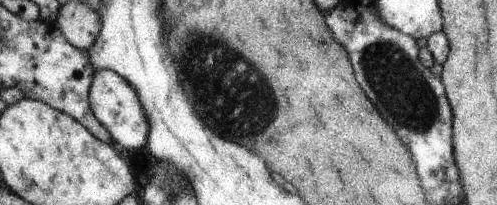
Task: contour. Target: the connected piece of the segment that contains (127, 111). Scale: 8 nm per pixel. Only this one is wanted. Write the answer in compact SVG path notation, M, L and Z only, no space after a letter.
M110 69L96 71L88 98L93 115L107 129L113 142L119 143L127 151L135 151L146 145L150 130L148 117L137 90L129 81Z

